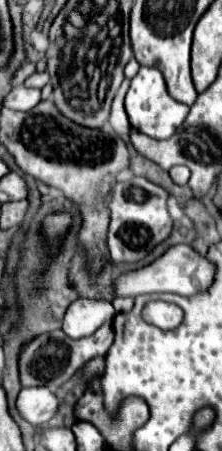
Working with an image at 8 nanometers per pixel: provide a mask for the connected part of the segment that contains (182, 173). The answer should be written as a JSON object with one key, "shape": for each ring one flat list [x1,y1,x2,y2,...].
{"shape":[[173,166,171,170,169,170,169,176,173,178,173,182,175,184,179,184,179,186,183,186,183,184,187,184,189,182,189,168,185,168,185,166]]}

